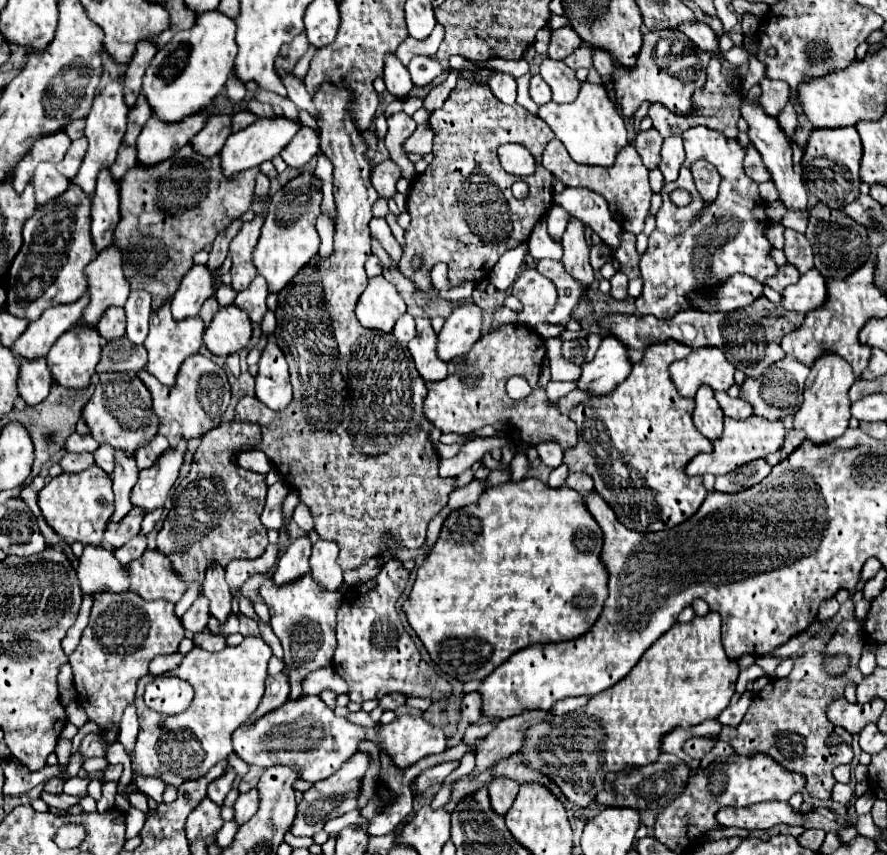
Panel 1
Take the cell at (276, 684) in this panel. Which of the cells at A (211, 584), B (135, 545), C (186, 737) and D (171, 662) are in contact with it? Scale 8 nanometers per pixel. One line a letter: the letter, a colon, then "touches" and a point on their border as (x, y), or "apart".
A: apart
B: apart
C: touches (261, 698)
D: apart

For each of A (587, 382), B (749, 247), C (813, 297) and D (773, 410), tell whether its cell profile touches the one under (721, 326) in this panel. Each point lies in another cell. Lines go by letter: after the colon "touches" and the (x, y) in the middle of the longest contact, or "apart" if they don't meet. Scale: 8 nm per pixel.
A: touches (618, 340)
B: touches (662, 318)
C: touches (792, 310)
D: touches (766, 367)

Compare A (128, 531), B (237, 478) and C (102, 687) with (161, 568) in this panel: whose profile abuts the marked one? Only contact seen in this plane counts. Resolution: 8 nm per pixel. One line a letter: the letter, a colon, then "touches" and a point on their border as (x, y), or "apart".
A: apart
B: touches (173, 565)
C: touches (150, 600)

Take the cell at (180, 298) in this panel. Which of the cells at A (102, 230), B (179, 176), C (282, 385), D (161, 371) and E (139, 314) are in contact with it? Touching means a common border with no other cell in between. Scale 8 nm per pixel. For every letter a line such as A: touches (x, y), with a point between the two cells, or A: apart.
A: apart
B: touches (181, 280)
C: apart
D: touches (177, 318)
E: apart

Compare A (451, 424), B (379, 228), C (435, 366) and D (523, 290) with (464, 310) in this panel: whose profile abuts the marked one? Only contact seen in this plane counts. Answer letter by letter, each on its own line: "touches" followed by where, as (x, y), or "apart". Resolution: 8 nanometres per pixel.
A: touches (467, 352)
B: apart
C: touches (436, 352)
D: apart

